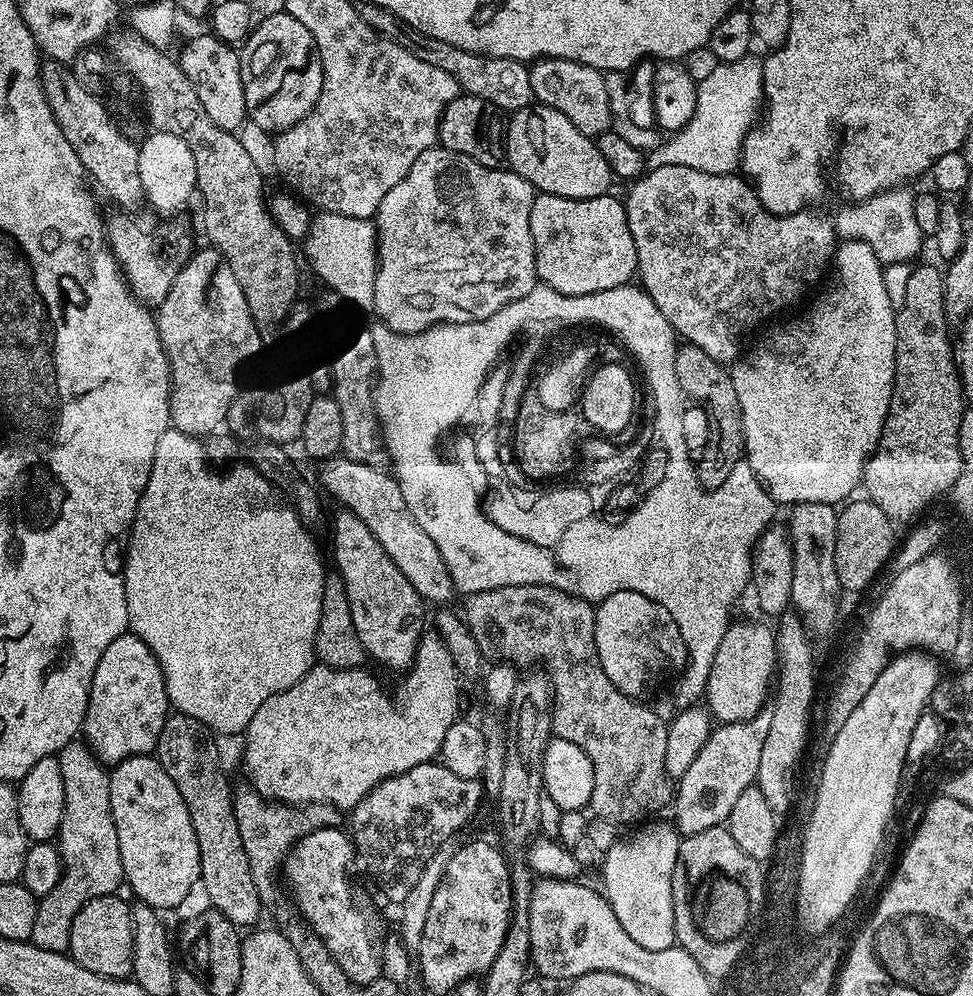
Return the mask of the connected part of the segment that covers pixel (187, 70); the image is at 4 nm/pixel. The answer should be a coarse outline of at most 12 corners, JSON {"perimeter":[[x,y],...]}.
{"perimeter":[[214,34],[178,55],[206,114],[227,132],[248,111],[240,52]]}

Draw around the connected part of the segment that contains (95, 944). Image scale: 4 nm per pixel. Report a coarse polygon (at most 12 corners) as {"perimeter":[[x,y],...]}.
{"perimeter":[[113,894],[74,914],[68,952],[94,974],[129,979],[129,901]]}

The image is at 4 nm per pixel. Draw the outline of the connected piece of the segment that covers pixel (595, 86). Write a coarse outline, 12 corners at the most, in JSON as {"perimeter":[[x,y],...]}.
{"perimeter":[[545,56],[528,73],[533,97],[582,134],[613,127],[604,73]]}

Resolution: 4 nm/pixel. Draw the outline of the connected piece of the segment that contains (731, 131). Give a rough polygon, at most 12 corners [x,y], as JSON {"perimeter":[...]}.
{"perimeter":[[764,61],[719,63],[697,83],[658,166],[735,173],[762,116]]}

